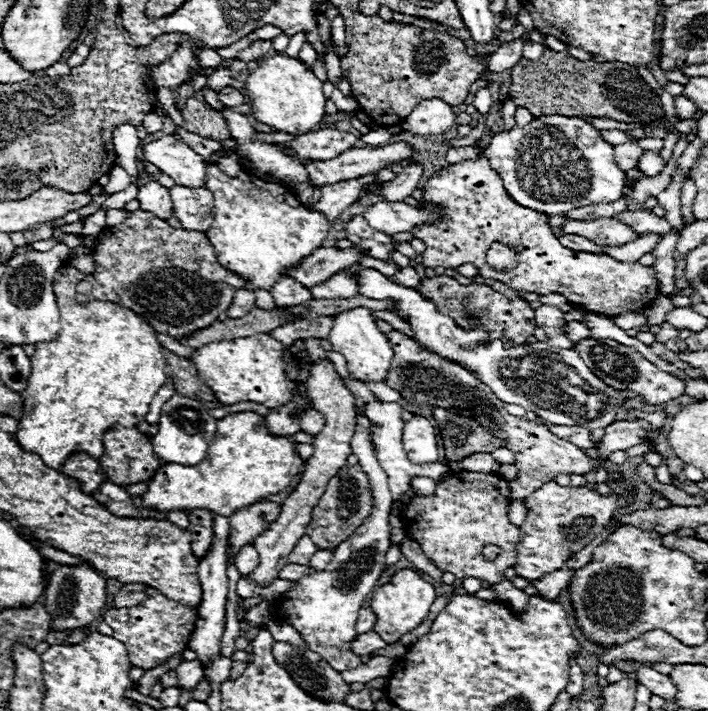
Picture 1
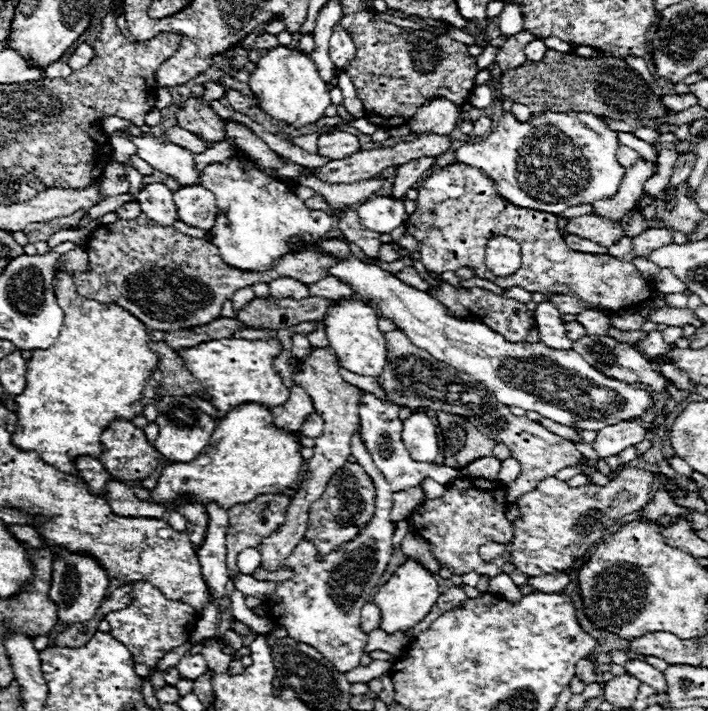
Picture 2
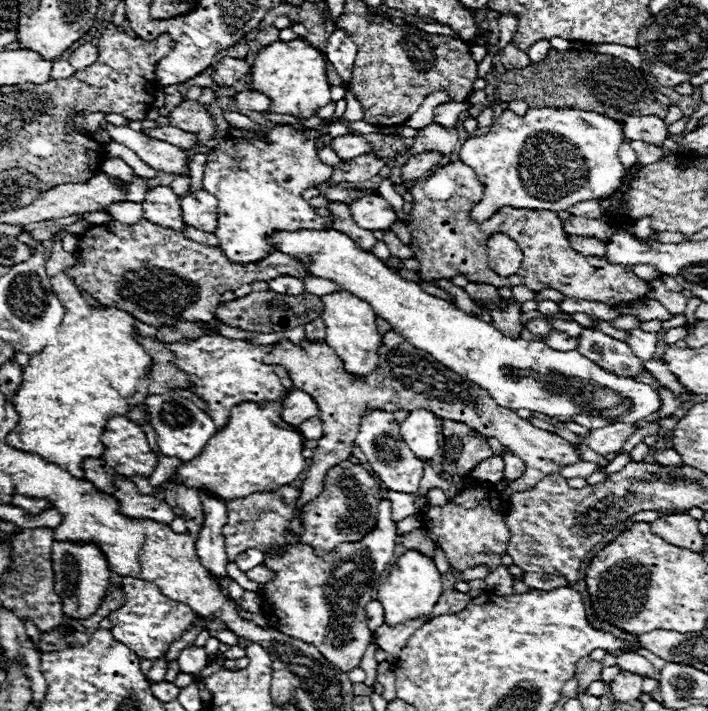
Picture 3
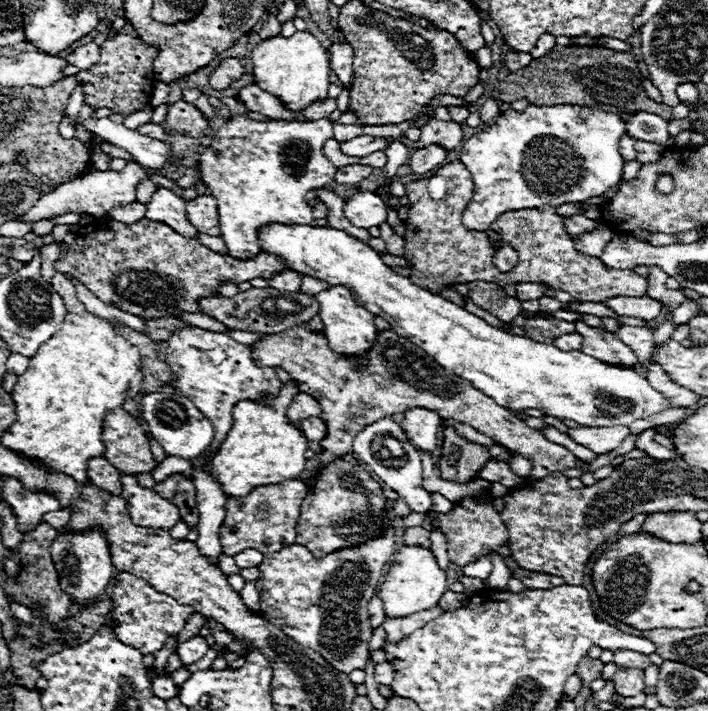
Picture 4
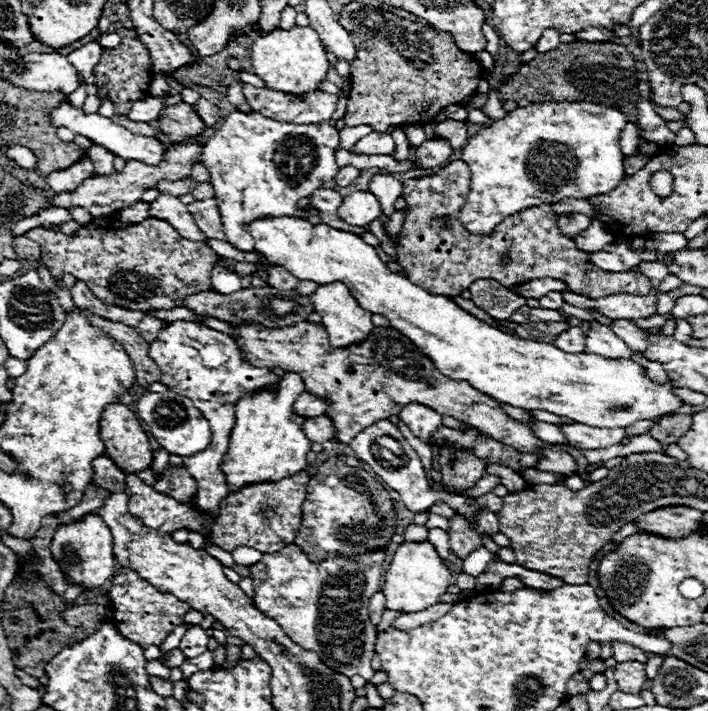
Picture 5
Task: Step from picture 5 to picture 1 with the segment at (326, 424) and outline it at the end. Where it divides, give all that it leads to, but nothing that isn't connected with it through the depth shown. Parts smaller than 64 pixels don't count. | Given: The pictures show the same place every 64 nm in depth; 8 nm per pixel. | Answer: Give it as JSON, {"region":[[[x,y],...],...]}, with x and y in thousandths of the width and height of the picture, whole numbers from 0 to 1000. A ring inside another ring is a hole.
{"region":[[[435,574],[424,588],[424,605],[438,613],[446,613],[458,602],[458,596],[460,596],[458,585],[452,579],[446,579],[444,574]]]}

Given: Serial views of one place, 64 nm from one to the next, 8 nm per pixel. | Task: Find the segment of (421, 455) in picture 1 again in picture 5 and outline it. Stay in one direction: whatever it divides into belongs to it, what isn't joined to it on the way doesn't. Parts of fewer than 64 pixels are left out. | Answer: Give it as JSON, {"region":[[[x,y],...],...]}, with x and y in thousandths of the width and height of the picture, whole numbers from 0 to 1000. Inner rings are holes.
{"region":[[[576,568],[568,574],[568,579],[562,585],[582,605],[582,610],[590,619],[596,619],[599,624],[607,624],[610,610],[624,596],[624,585],[619,579],[613,579],[610,574],[596,571],[596,568]]]}

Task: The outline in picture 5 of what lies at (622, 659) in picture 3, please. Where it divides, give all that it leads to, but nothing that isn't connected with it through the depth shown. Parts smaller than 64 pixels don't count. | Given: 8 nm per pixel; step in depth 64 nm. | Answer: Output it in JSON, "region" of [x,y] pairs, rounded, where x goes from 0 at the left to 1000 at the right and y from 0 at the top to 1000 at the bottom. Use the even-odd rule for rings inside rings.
{"region":[[[870,903],[864,909],[864,914],[867,914],[867,928],[870,931],[907,931],[907,934],[915,931],[915,923],[904,911],[895,911],[893,906]]]}

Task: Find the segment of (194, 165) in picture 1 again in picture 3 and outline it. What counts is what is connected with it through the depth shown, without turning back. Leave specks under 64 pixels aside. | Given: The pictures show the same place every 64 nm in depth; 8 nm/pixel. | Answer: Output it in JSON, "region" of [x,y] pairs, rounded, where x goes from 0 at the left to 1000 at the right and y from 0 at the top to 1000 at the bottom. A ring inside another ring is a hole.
{"region":[[[144,172],[141,180],[153,180],[161,200],[181,205],[212,236],[226,239],[226,242],[237,242],[237,245],[268,248],[266,222],[257,208],[243,205],[229,197],[220,197],[220,194],[212,194],[201,186],[189,186],[186,180],[178,180],[178,177],[150,177],[150,172]]]}

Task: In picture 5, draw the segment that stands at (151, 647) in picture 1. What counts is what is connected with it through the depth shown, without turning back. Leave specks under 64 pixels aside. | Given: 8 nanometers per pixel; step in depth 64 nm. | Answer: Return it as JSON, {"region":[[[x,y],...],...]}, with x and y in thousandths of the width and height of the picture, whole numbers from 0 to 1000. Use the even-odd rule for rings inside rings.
{"region":[[[169,799],[167,807],[158,813],[155,858],[161,864],[164,886],[178,900],[198,906],[206,914],[209,909],[226,909],[249,880],[260,878],[260,864],[268,861],[268,852],[243,835],[223,833],[212,819],[198,813],[184,799]]]}

